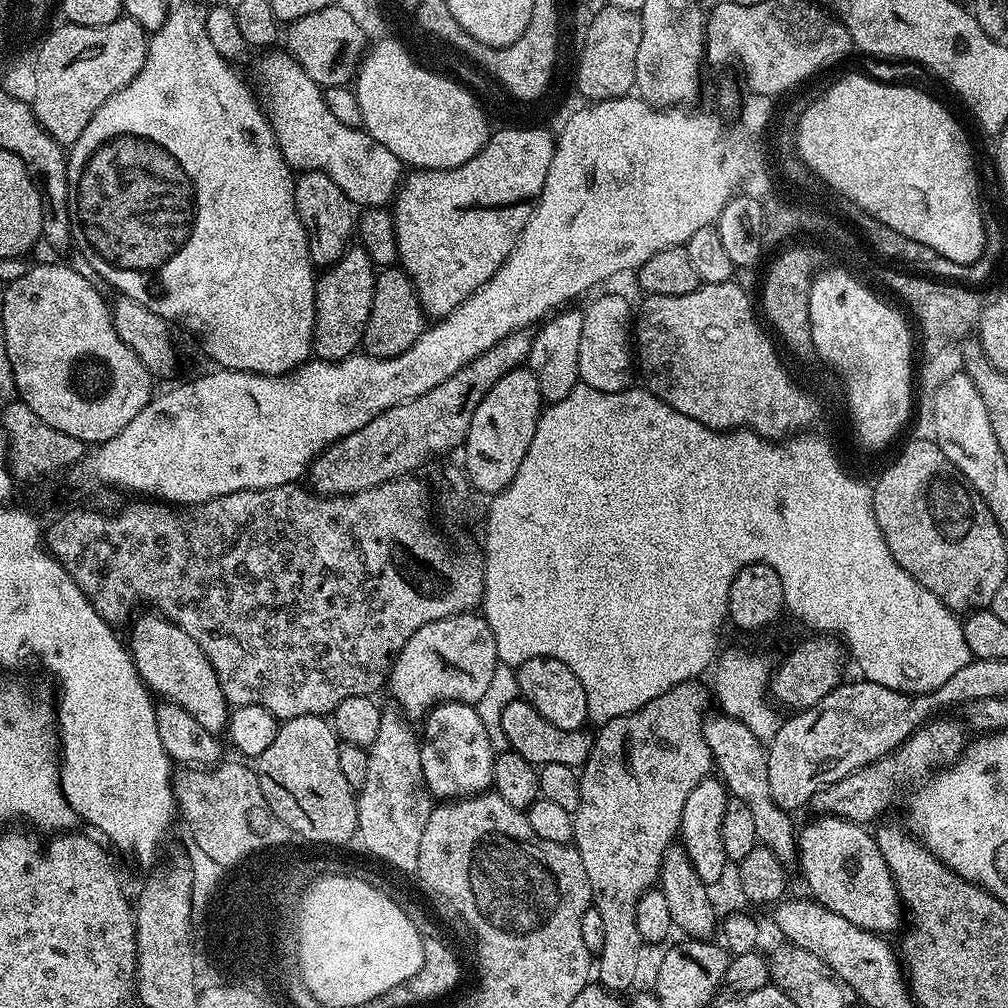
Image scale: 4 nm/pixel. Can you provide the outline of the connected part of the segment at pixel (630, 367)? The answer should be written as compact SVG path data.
M600 296L589 308L583 309L582 342L578 346L578 370L580 380L594 390L603 392L621 392L623 388L633 387L632 372L634 376L634 352L630 347L630 329L634 324L634 308L628 305L624 296Z

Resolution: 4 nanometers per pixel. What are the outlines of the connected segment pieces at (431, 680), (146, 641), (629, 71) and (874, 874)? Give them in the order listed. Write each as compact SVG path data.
M475 611L459 612L457 616L447 616L414 630L414 634L402 645L396 659L392 661L392 670L386 677L386 688L392 691L396 699L395 707L408 718L423 717L437 704L450 700L474 706L490 687L490 678L494 678L497 663L494 634L483 615Z
M155 611L145 612L145 616L137 615L131 621L132 633L126 636L126 647L144 685L157 697L192 714L207 732L223 733L228 727L230 705L222 694L214 666L210 666L206 654L186 630Z
M605 7L593 18L585 44L576 61L574 80L587 93L585 101L617 100L635 89L634 62L638 62L638 46L642 43L642 22L639 12Z
M817 815L812 819L816 820L801 827L796 838L798 865L808 883L807 895L867 932L899 933L900 919L905 919L906 909L900 903L896 883L878 850L875 835L865 825L837 816Z

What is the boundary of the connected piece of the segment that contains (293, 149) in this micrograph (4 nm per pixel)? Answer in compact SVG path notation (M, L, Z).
M268 50L263 53L260 60L260 88L264 91L262 95L263 103L266 105L266 115L271 123L278 146L286 158L286 162L297 173L302 172L321 172L346 194L346 198L352 200L353 205L367 206L369 208L382 208L393 203L394 197L402 183L402 165L400 159L382 142L378 142L373 136L360 128L342 126L330 110L326 110L324 101L324 88L298 66L298 62L293 56L289 56L287 51Z

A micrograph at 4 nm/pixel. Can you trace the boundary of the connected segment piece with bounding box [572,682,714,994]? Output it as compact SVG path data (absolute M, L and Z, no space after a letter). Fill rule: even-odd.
M700 682L679 684L666 690L666 694L658 694L654 702L646 702L646 706L638 711L599 725L597 732L600 733L595 733L588 761L580 772L582 802L572 818L572 844L586 869L592 907L598 910L602 926L606 929L594 972L597 977L600 975L600 987L610 992L624 994L640 972L642 941L638 934L636 907L642 894L660 879L662 858L677 839L682 810L686 806L686 798L690 798L690 790L694 790L698 782L709 779L714 768L710 746L706 746L704 741L708 694L710 698L709 689L707 692Z

